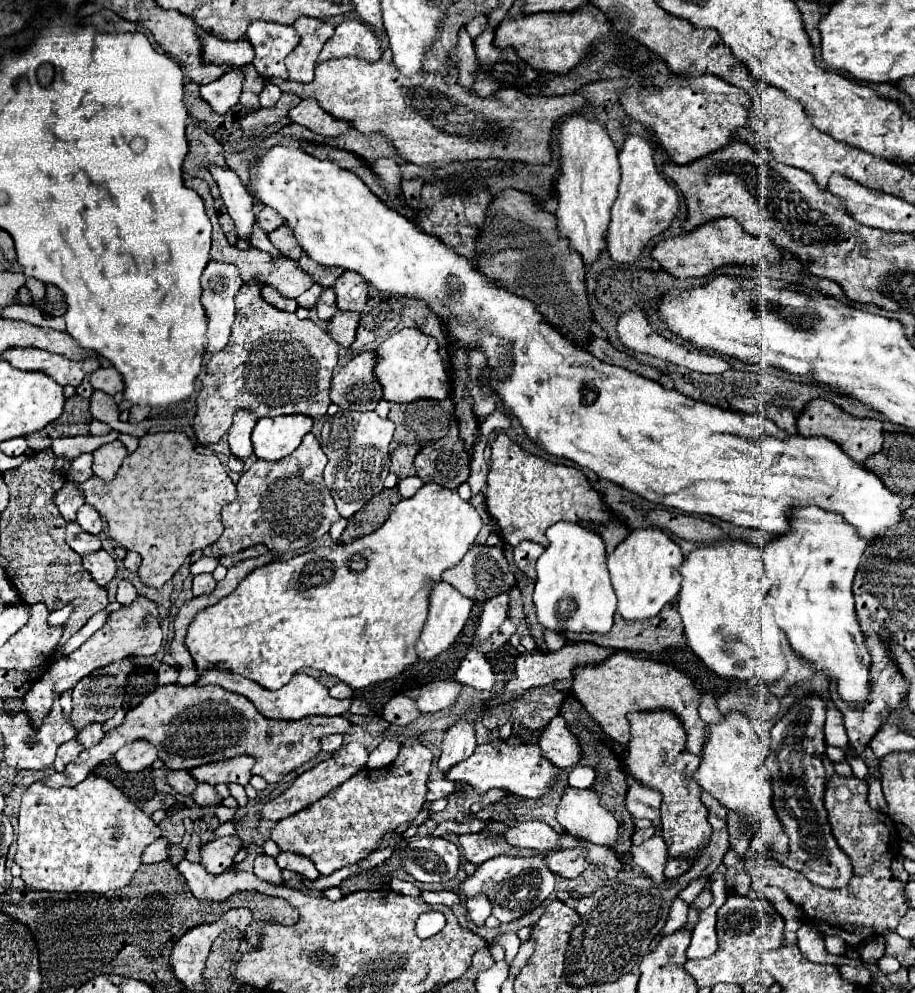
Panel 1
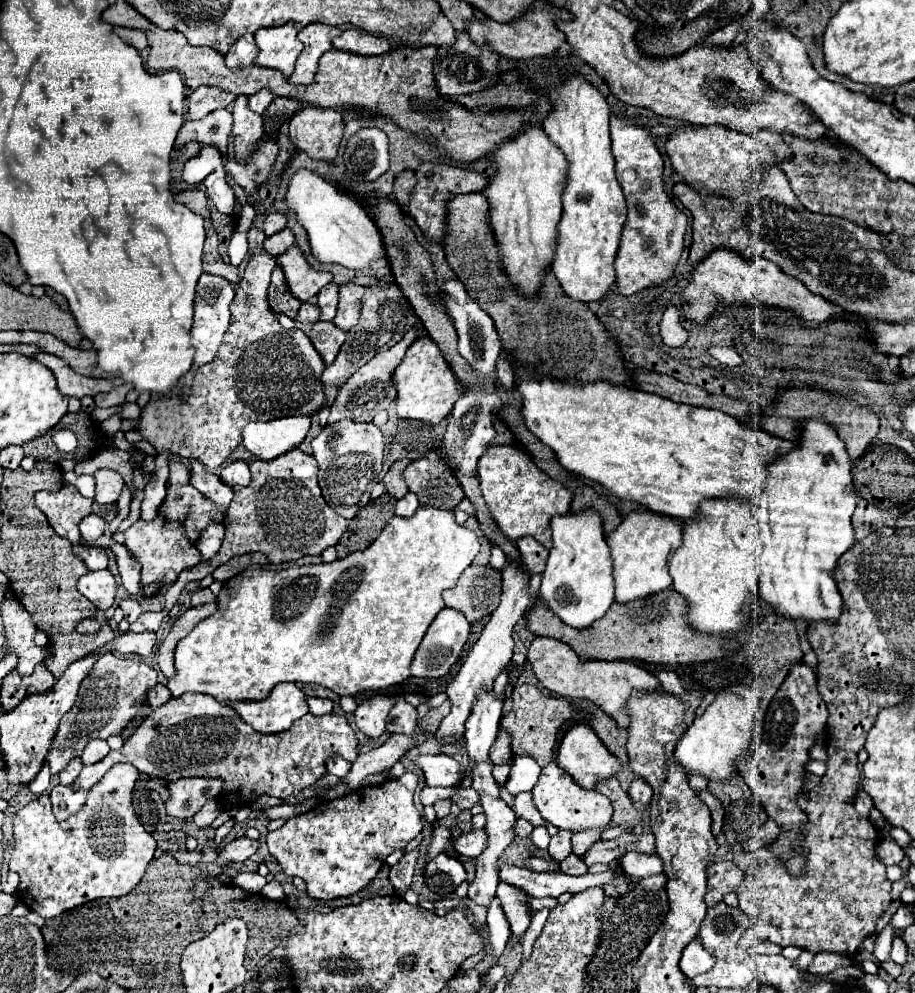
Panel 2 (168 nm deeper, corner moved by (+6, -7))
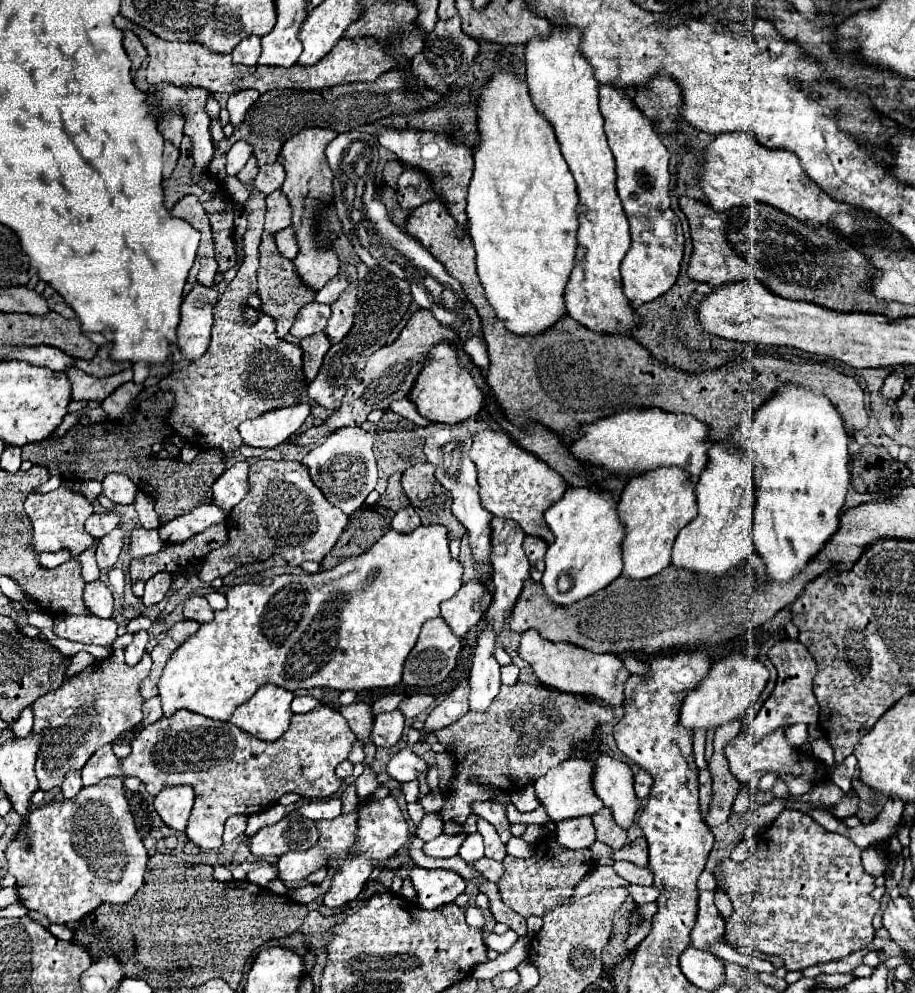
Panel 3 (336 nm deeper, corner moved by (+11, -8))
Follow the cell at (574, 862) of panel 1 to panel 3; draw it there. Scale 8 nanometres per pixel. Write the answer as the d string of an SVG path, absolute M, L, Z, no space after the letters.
M638 837L636 841L624 845L622 849L616 849L612 851L612 859L622 859L622 861L632 861L640 867L646 867L648 865L648 847L646 847L646 839L644 837Z

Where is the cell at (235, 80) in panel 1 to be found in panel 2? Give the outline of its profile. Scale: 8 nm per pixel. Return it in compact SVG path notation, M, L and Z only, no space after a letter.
M199 86L193 94L187 96L189 100L189 110L187 110L187 118L189 120L201 120L205 118L205 114L211 114L213 110L219 110L219 108L227 108L233 100L235 100L235 94L223 90L223 88L217 88L217 86Z

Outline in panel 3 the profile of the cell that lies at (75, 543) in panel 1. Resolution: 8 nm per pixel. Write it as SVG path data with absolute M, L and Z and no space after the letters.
M116 527L108 535L104 535L100 539L100 545L98 545L98 551L96 551L98 567L100 569L114 567L114 563L118 561L120 551L122 551L122 545L124 545L124 531L120 527Z

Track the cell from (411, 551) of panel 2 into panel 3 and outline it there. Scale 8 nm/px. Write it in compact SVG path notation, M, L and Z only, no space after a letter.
M420 525L410 533L398 533L398 531L390 529L366 553L362 553L360 557L346 557L344 561L340 561L336 567L332 567L328 571L302 573L302 575L278 575L278 577L266 579L266 583L234 585L226 593L228 607L222 609L222 611L216 611L214 619L210 623L200 625L200 629L190 639L186 639L180 645L180 649L176 649L174 655L168 659L166 669L164 669L164 673L158 681L158 691L160 691L164 715L172 715L178 709L188 709L188 711L200 713L204 717L212 717L212 719L218 719L218 721L228 721L232 717L232 713L240 705L250 701L250 697L258 691L258 687L262 687L266 683L280 685L288 691L310 689L310 687L330 687L330 689L336 689L336 691L348 691L348 689L364 691L364 689L374 689L374 687L394 687L402 681L402 667L404 667L404 661L406 661L408 653L416 645L416 639L420 635L420 627L424 625L424 621L440 615L440 603L450 599L460 589L462 573L464 573L462 563L450 555L448 531L444 529L444 525Z

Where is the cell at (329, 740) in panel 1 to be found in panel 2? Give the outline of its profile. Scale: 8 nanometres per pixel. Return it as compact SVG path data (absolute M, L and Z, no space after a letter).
M333 756L333 758L327 760L327 772L329 774L335 774L335 776L343 778L343 776L347 776L349 770L351 770L351 762L347 762L347 760L339 758L339 756Z

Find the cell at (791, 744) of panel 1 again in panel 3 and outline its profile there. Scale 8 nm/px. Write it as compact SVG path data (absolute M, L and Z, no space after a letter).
M782 641L780 647L772 647L768 651L768 657L778 671L778 681L776 681L772 695L766 699L766 703L762 705L762 709L756 713L756 717L752 721L750 737L754 741L764 739L766 735L774 733L776 729L782 729L782 727L788 727L794 723L818 723L818 703L812 693L816 663L814 663L810 651L798 641Z

